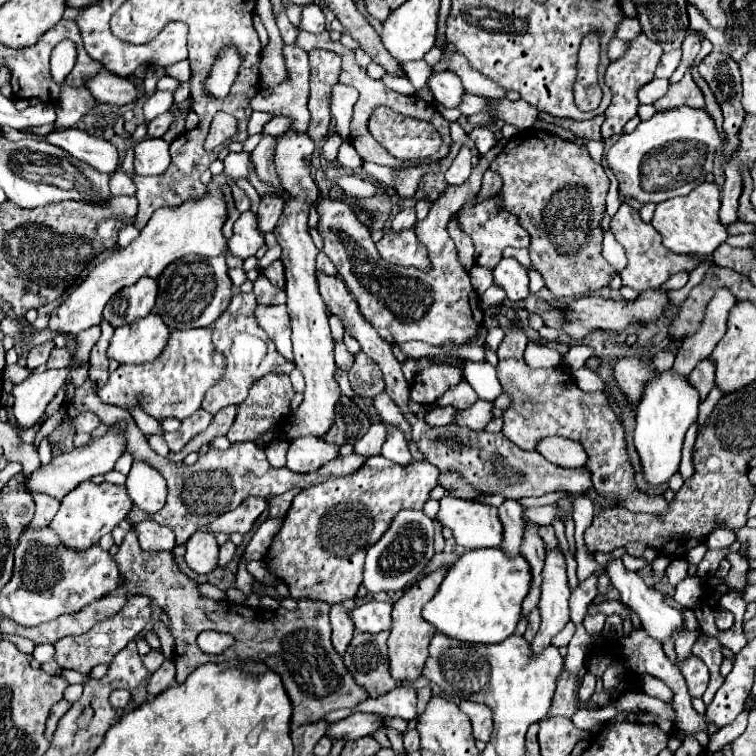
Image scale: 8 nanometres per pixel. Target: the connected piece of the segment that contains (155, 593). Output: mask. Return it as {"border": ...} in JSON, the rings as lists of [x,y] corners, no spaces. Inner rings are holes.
{"border":[[[132,528],[124,542],[120,544],[118,554],[114,556],[120,564],[120,574],[126,580],[132,580],[134,594],[148,596],[156,602],[164,614],[170,618],[170,628],[176,640],[174,660],[176,664],[176,680],[184,682],[190,672],[194,672],[200,664],[208,662],[226,662],[232,658],[254,658],[264,660],[274,672],[282,676],[284,688],[292,700],[294,714],[292,722],[312,724],[324,718],[328,712],[338,708],[356,708],[360,702],[368,698],[368,692],[356,684],[354,676],[346,668],[342,656],[332,646],[332,628],[330,628],[330,606],[314,600],[298,600],[296,610],[254,610],[248,606],[234,604],[230,600],[214,602],[200,596],[194,580],[184,576],[172,554],[146,552],[138,544],[138,534]],[[202,630],[230,632],[236,642],[228,650],[218,656],[208,656],[196,646],[196,636]]]}

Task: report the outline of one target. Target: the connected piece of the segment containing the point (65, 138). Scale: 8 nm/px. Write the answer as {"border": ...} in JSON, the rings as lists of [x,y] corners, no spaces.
{"border":[[[66,128],[62,132],[50,132],[46,136],[48,136],[50,144],[64,148],[76,160],[90,164],[98,172],[114,174],[118,170],[118,164],[120,164],[118,150],[114,144],[110,144],[104,138],[90,136],[78,128]]]}

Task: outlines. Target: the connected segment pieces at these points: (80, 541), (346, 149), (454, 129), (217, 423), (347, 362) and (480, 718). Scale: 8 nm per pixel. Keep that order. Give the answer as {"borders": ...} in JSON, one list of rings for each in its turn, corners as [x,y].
{"borders":[[[[84,482],[84,484],[80,484],[80,488],[76,488],[76,492],[70,492],[62,500],[58,514],[50,522],[50,528],[58,534],[64,548],[82,552],[82,550],[88,550],[90,546],[98,544],[98,540],[104,534],[110,534],[112,528],[126,518],[130,508],[132,508],[132,500],[126,492],[126,486],[116,486],[116,484],[108,484],[108,482],[102,482],[102,484]]],[[[348,140],[342,142],[342,146],[340,146],[340,150],[338,150],[338,162],[340,162],[344,168],[348,168],[348,170],[354,170],[354,172],[362,170],[362,158],[354,152],[354,148],[350,146]]],[[[452,122],[450,134],[452,134],[452,142],[456,142],[456,144],[460,144],[460,146],[468,146],[468,148],[472,148],[472,150],[476,149],[476,146],[472,144],[472,140],[468,138],[468,134],[464,132],[464,128],[462,128],[460,124]]],[[[226,406],[226,408],[222,408],[222,410],[214,416],[212,424],[210,424],[204,432],[200,432],[198,436],[194,436],[194,438],[184,446],[182,454],[186,456],[186,454],[190,454],[190,452],[196,452],[196,450],[200,450],[204,444],[208,444],[212,438],[224,436],[224,434],[228,432],[228,428],[234,424],[236,410],[238,410],[236,406]]],[[[335,342],[334,357],[337,368],[349,371],[354,363],[354,356],[350,354],[345,344]]],[[[460,702],[458,708],[470,718],[474,738],[482,740],[482,742],[488,742],[490,734],[494,730],[492,710],[488,706],[484,706],[484,704],[476,704],[476,702]]]]}

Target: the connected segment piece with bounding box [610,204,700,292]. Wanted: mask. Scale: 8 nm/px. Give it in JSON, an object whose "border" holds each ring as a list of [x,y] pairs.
{"border":[[[622,204],[620,210],[616,212],[616,216],[612,218],[612,234],[616,236],[616,240],[626,248],[626,256],[628,256],[628,266],[626,270],[620,272],[622,276],[622,284],[630,286],[636,292],[642,292],[644,288],[658,288],[662,286],[670,276],[678,274],[678,272],[692,272],[694,268],[698,268],[700,260],[692,258],[692,256],[676,256],[674,252],[670,252],[664,244],[660,234],[654,230],[652,224],[644,222],[640,218],[640,212],[628,204]]]}

